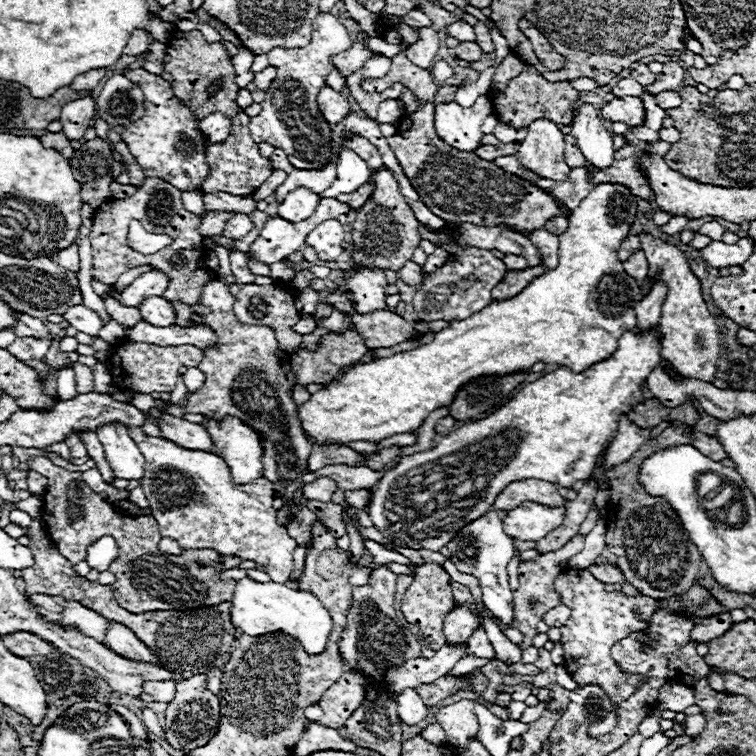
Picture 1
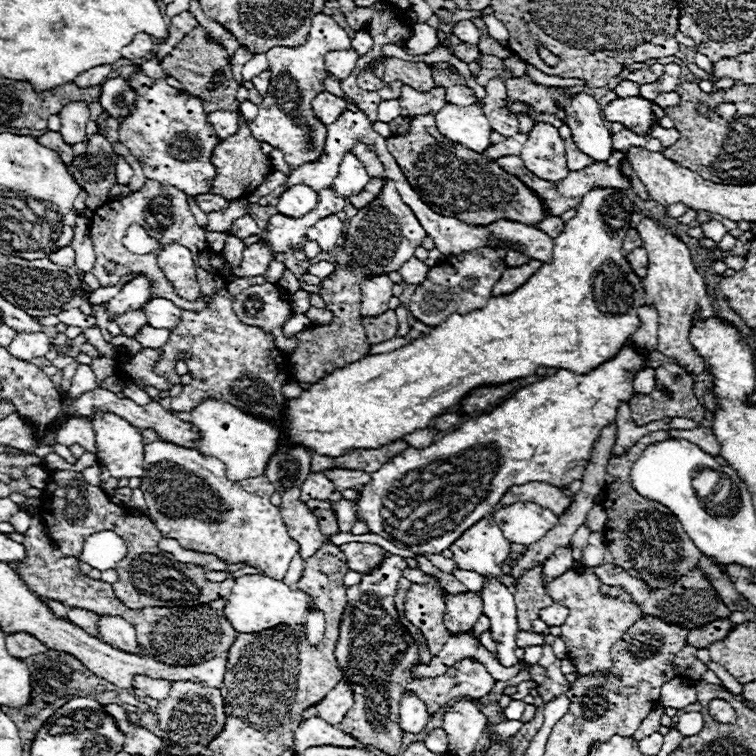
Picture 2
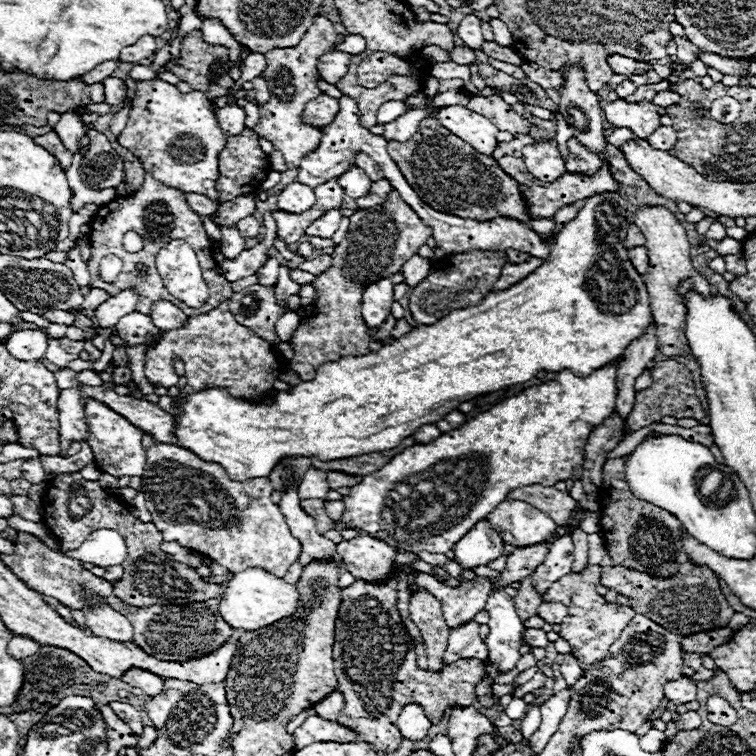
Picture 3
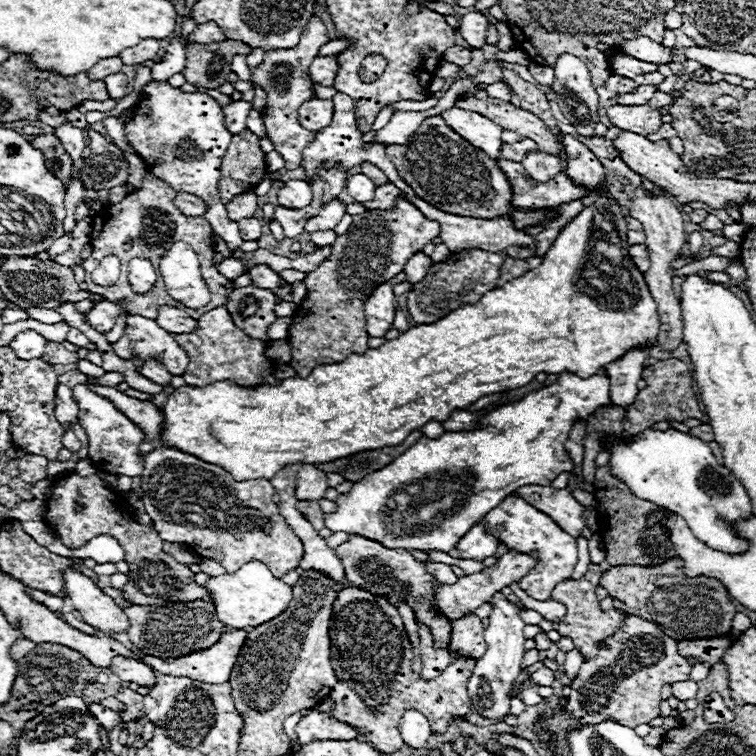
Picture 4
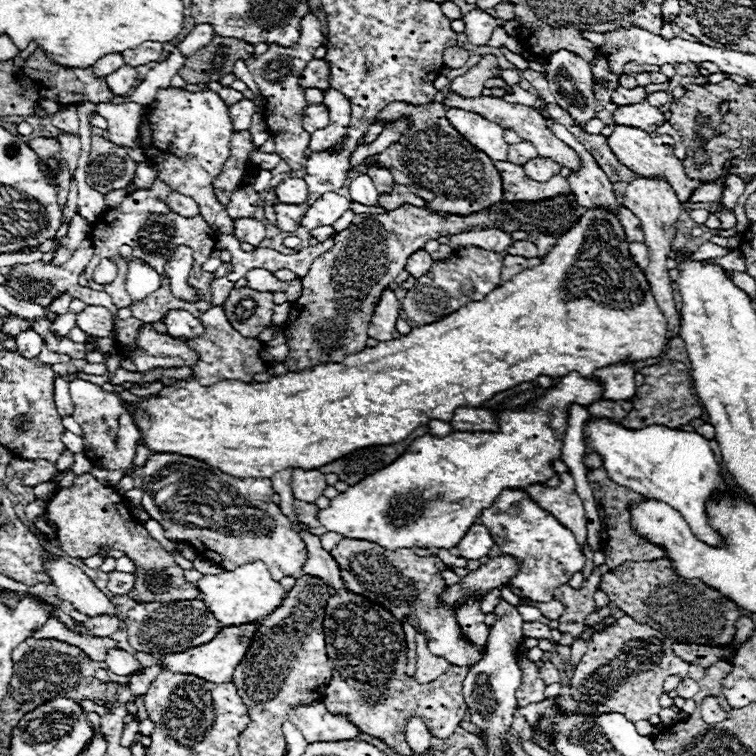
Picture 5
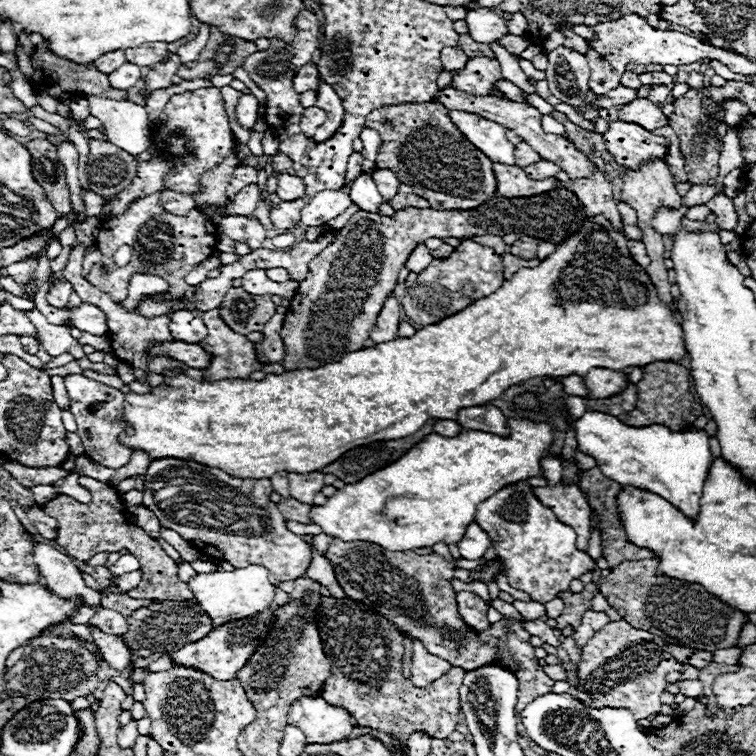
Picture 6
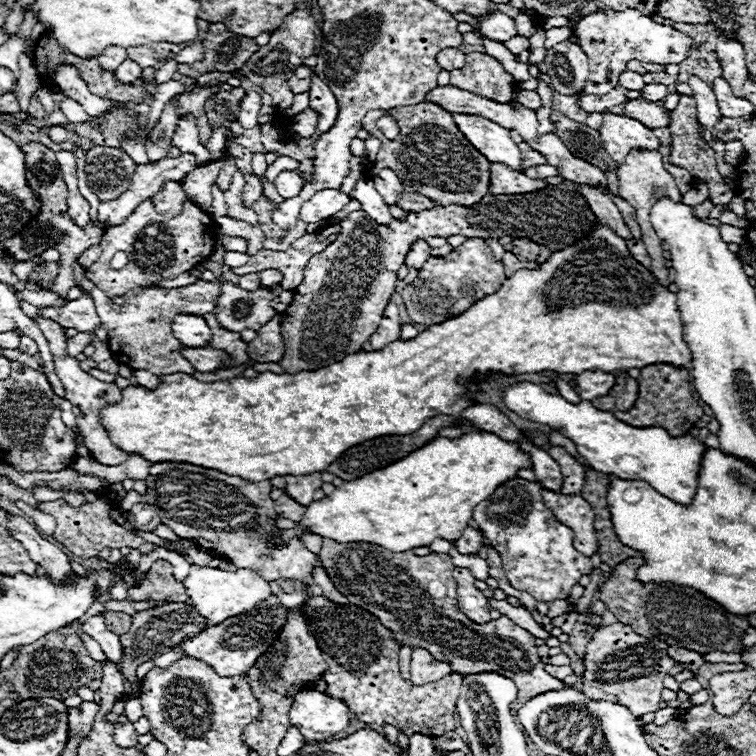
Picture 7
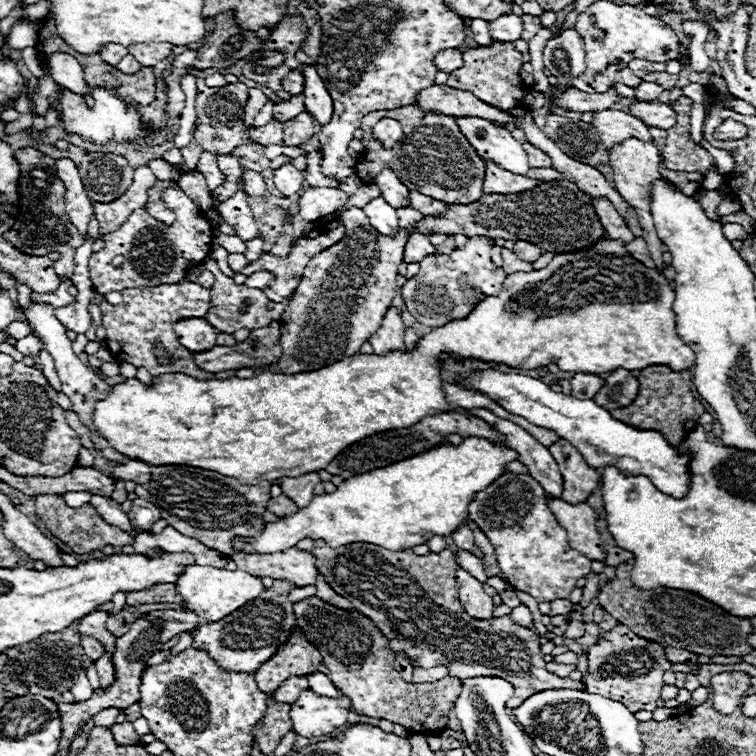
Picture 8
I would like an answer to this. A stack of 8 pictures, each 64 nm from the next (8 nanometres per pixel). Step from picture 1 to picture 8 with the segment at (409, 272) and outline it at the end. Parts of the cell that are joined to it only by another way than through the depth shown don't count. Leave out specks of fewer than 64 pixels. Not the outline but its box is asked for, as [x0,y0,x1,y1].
[404,232,436,262]

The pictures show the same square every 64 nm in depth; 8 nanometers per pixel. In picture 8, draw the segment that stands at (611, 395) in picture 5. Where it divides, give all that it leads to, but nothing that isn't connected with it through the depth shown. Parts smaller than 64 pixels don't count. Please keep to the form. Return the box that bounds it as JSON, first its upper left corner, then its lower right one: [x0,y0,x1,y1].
[570,374,604,398]

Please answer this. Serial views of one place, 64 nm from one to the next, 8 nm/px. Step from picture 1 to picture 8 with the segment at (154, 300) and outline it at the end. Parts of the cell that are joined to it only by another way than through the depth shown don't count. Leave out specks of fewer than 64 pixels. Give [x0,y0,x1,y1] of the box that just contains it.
[174,320,216,352]

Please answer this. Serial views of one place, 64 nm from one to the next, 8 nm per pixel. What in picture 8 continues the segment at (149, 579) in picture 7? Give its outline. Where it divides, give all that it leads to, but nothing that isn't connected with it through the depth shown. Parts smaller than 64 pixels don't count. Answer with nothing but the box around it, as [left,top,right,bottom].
[126,584,180,606]

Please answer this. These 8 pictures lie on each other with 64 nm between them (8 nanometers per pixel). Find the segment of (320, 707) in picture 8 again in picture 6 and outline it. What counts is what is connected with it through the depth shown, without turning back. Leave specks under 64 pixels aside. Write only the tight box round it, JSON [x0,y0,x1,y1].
[288,696,352,742]

